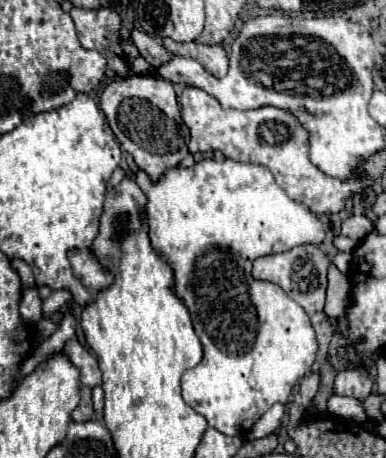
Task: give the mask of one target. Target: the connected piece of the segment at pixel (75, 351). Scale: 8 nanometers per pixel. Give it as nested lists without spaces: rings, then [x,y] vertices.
[[[76,339],[74,341],[68,341],[64,345],[64,353],[70,357],[70,361],[80,369],[80,375],[82,375],[82,383],[88,385],[90,389],[96,387],[96,385],[102,385],[102,373],[98,369],[98,361],[94,355],[90,355]]]

